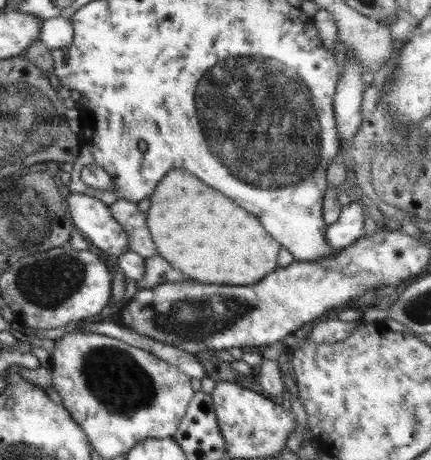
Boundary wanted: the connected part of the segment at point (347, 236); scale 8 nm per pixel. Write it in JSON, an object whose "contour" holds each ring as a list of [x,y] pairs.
{"contour":[[[355,200],[349,206],[342,207],[337,221],[326,226],[325,237],[329,247],[340,250],[366,235],[363,208]]]}

